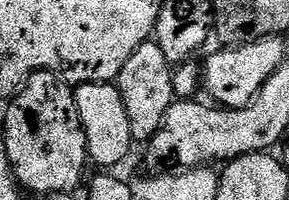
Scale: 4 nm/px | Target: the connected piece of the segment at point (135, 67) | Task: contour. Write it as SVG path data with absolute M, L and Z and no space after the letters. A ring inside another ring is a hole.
M154 41L141 43L133 55L129 55L129 63L121 67L121 75L117 78L121 91L121 99L125 99L125 111L129 111L129 131L132 142L150 142L159 134L169 107L174 105L177 98L173 91L173 66L165 59L165 51Z

